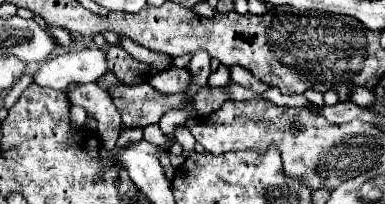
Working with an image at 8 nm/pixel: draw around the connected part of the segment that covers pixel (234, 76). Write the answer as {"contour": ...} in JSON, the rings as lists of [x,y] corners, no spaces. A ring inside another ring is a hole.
{"contour":[[[233,65],[229,71],[231,71],[231,81],[237,83],[237,85],[241,85],[241,87],[249,87],[255,93],[263,93],[267,89],[265,83],[259,83],[259,79],[255,79],[251,75],[251,71],[247,71],[247,69],[239,67],[239,65]]]}

